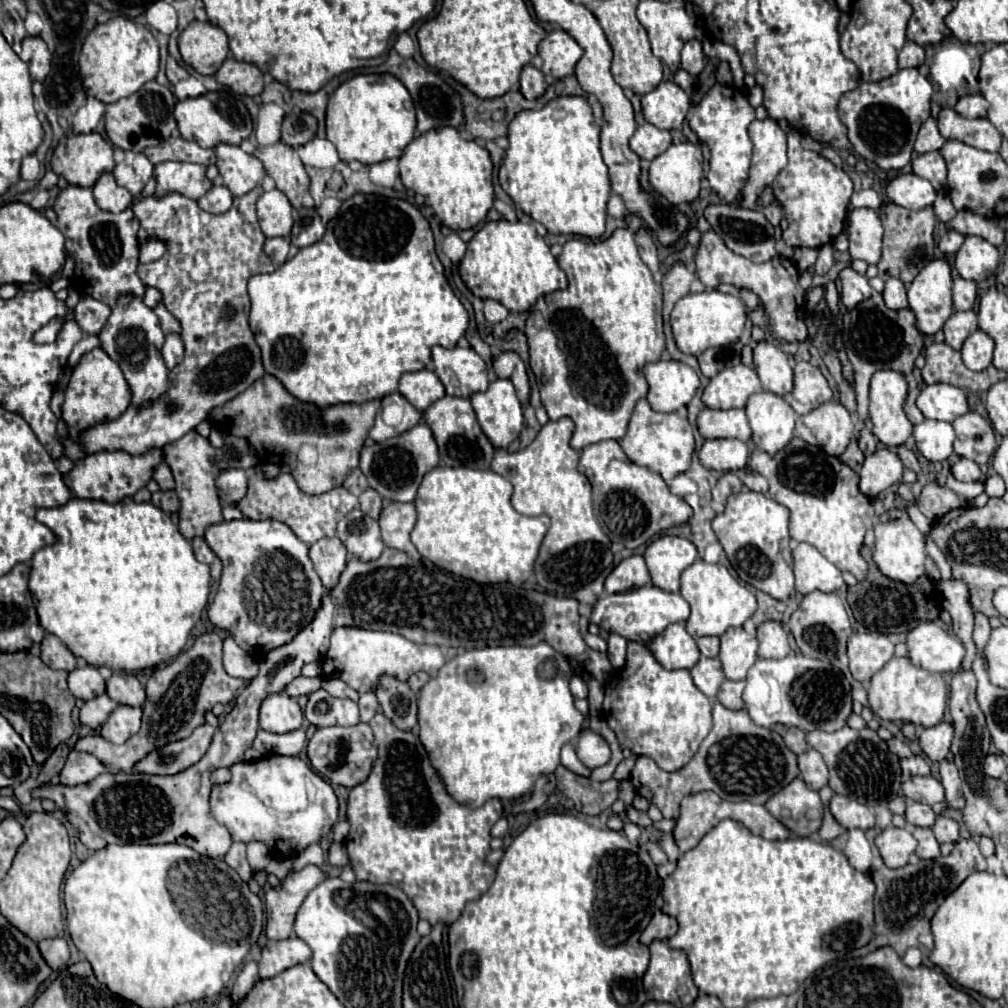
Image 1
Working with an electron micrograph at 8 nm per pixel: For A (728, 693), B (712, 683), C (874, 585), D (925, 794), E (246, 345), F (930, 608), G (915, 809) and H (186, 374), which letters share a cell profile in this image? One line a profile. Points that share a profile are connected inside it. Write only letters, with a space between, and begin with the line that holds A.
A
B
C F
D
E H
G

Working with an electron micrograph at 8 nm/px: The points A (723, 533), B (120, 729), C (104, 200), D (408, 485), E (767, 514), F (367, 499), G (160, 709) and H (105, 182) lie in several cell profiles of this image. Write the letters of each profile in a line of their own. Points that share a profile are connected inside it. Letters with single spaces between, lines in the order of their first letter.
A E
B
C H
D
F
G

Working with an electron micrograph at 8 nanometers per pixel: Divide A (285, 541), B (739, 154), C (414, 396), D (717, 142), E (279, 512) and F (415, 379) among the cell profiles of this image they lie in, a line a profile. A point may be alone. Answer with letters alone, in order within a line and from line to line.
A
B D
C F
E

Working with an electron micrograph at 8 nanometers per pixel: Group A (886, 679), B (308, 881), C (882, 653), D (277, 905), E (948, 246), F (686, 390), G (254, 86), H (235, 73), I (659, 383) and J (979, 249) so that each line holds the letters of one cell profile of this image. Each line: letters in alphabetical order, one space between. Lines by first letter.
A
B D
C
E
F I
G H
J

